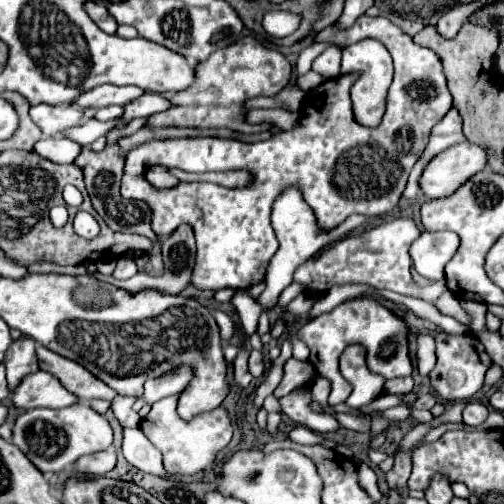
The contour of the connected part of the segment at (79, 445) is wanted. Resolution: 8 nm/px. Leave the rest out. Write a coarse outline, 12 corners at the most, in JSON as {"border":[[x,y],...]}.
{"border":[[86,404],[18,416],[12,442],[40,472],[108,450],[112,428]]}

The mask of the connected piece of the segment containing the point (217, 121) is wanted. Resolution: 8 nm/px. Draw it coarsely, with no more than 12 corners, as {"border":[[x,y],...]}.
{"border":[[252,36],[210,54],[150,126],[242,122],[242,102],[276,96],[292,68]]}

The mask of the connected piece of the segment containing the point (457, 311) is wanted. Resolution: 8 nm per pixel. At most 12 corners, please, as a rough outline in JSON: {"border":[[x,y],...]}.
{"border":[[450,292],[434,302],[438,310],[465,326],[470,316]]}

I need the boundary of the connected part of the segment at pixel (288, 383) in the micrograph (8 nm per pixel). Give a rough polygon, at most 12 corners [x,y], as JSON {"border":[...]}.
{"border":[[290,358],[284,364],[284,378],[274,390],[276,398],[306,384],[314,366]]}

